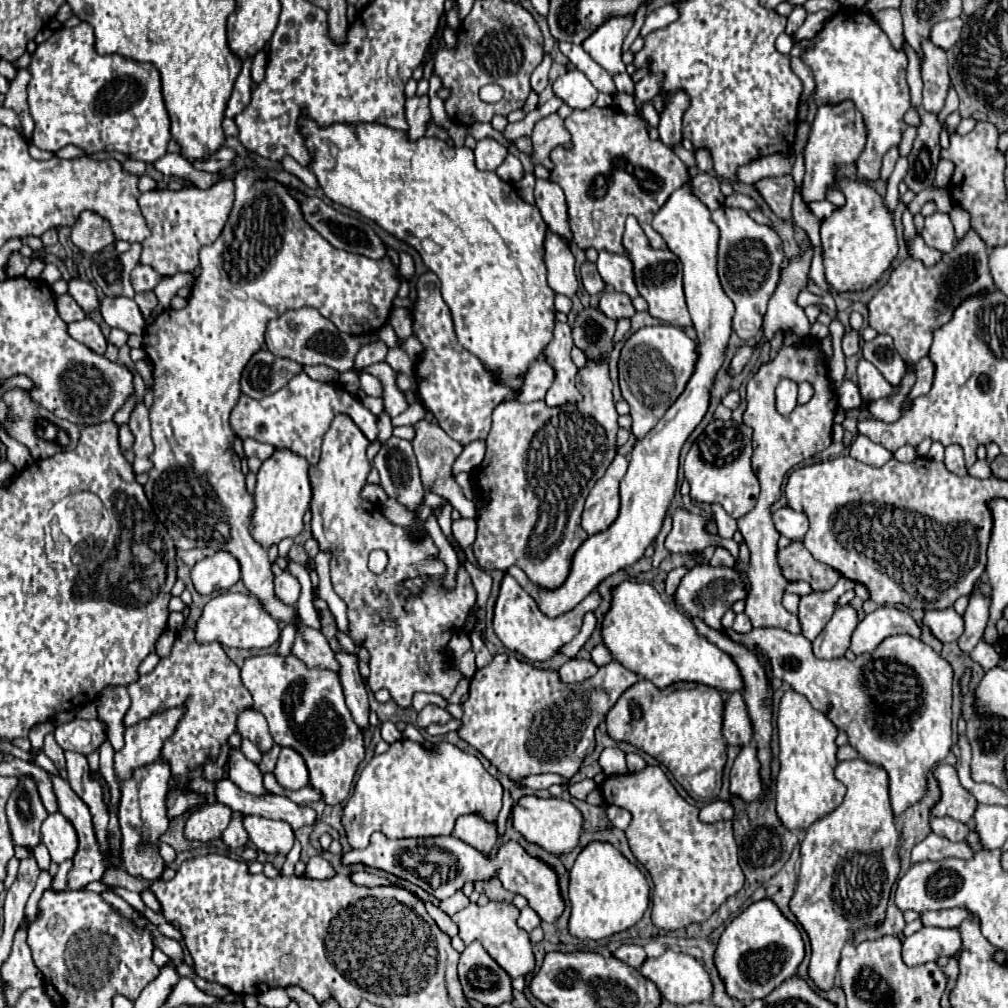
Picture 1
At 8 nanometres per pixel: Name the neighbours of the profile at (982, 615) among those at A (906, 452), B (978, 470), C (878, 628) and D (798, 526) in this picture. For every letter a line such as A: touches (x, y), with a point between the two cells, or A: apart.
A: apart
B: apart
C: apart
D: apart

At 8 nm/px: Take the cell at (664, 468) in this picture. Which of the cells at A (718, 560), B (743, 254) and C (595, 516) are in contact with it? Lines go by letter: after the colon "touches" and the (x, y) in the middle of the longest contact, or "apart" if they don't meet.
A: apart
B: touches (717, 271)
C: touches (619, 501)

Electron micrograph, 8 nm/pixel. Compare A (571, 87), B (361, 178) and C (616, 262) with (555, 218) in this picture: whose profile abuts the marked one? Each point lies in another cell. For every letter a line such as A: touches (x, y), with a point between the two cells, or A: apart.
A: apart
B: touches (541, 216)
C: apart

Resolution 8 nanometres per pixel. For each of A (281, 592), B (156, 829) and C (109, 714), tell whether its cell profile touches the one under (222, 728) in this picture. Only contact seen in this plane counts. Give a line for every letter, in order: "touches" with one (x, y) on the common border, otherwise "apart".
A: apart
B: touches (169, 764)
C: touches (128, 707)

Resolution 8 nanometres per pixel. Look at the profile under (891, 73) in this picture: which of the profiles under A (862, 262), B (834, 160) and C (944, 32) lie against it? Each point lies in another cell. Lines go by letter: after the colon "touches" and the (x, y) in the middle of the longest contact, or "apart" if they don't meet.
A: touches (863, 179)
B: touches (862, 116)
C: apart

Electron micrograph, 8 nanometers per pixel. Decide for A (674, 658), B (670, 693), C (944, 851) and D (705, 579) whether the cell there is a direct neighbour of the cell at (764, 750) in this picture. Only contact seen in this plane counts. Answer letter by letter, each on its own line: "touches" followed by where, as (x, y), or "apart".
A: touches (724, 652)
B: apart
C: apart
D: touches (706, 624)

